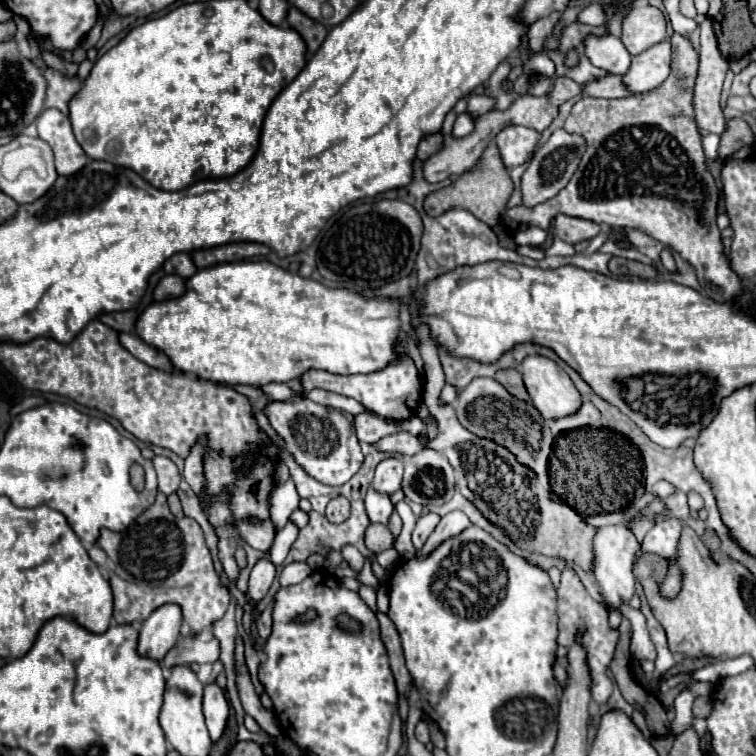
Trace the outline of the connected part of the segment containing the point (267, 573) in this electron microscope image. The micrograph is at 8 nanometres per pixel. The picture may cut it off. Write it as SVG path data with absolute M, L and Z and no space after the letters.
M260 560L254 568L252 568L252 574L250 574L250 582L248 582L248 596L252 598L254 604L258 604L268 588L272 586L272 580L274 580L276 572L274 572L274 564L268 562L268 560Z

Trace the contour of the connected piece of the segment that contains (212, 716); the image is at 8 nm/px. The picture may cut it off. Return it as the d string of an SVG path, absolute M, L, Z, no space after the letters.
M210 684L204 688L204 718L206 718L206 726L210 732L212 742L216 742L226 726L228 720L228 702L224 698L222 688L218 688L216 684Z

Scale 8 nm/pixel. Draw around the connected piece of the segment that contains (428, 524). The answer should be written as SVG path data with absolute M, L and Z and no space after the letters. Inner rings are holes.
M426 514L426 516L420 516L418 522L416 522L416 528L412 532L412 542L416 546L416 550L420 550L424 546L424 542L428 540L428 536L434 532L434 528L438 526L440 522L440 516L438 514Z

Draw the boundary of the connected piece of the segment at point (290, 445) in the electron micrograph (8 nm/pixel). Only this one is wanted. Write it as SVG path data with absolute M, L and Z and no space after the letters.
M296 398L294 402L270 402L266 416L276 432L284 438L286 448L296 462L318 482L328 486L346 484L362 466L360 444L352 426L352 416L342 410L320 406L308 398Z

